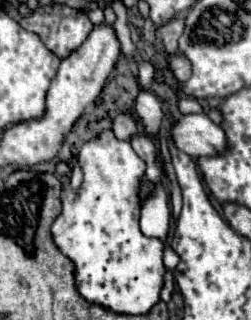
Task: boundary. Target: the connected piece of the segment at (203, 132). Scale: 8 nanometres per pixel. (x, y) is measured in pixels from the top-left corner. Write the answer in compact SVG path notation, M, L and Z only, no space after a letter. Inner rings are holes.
M206 113L180 115L170 127L170 135L176 147L192 159L214 155L226 149L226 135L222 133L220 125L206 117Z

